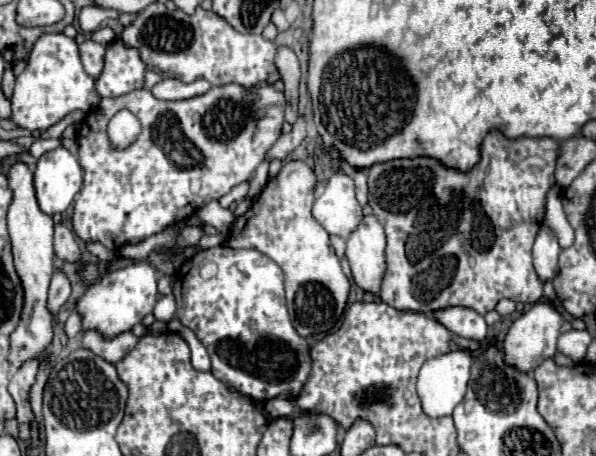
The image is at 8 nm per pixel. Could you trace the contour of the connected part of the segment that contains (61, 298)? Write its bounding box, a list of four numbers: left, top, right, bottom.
[48,270,70,316]

